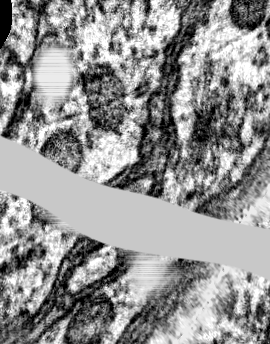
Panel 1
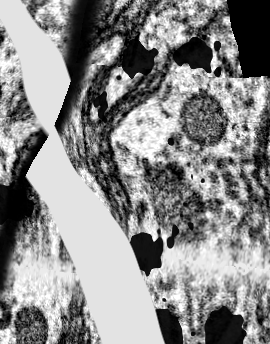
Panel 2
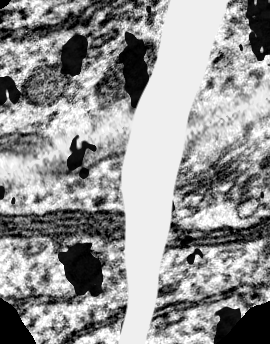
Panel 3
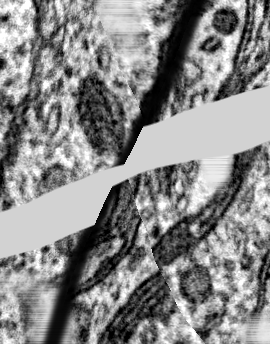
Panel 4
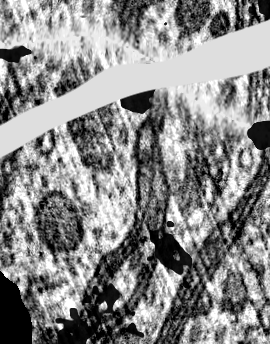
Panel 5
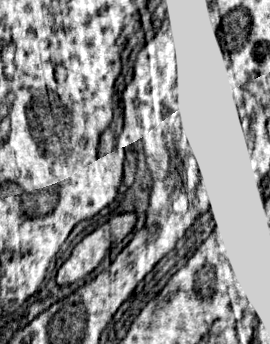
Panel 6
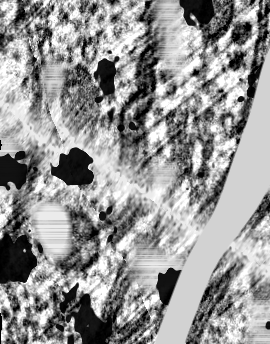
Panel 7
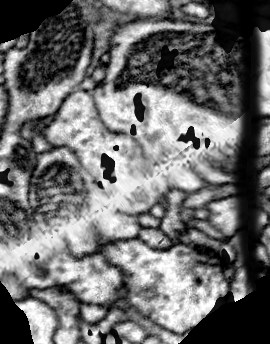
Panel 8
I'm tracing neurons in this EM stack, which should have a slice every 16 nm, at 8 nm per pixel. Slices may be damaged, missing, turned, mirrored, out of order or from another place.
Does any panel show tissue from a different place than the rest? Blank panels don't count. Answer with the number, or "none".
8

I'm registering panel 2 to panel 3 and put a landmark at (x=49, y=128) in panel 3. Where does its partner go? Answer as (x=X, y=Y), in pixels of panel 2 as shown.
(x=154, y=105)

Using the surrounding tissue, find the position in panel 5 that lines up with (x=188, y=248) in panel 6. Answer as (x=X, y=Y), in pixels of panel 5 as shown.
(x=210, y=260)

